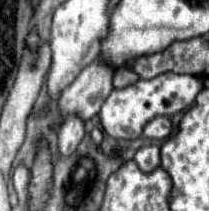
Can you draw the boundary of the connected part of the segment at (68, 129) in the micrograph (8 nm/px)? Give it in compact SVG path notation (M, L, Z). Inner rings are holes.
M65 118L63 126L59 130L59 136L57 136L59 154L65 158L71 156L83 136L85 136L85 124L79 118Z

